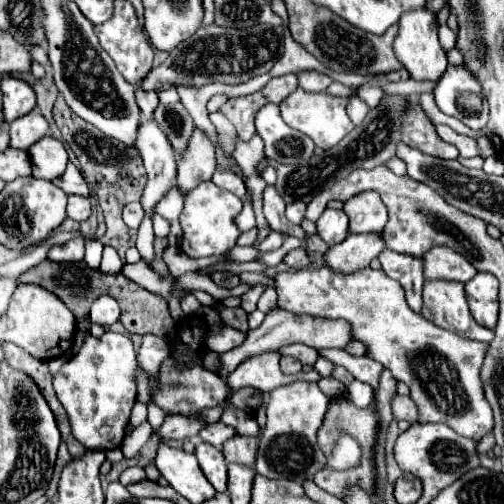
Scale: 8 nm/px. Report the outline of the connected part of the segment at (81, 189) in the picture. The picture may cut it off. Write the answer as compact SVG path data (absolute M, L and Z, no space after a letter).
M68 163L66 171L64 171L60 177L56 177L54 185L60 187L60 189L62 189L64 193L68 193L68 195L84 195L84 197L90 195L88 185L86 185L82 173L76 169L74 163Z

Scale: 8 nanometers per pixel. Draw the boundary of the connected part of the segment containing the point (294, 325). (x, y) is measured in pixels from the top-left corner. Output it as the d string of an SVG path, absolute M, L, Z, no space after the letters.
M274 309L272 313L266 315L264 323L258 327L258 329L250 329L246 333L246 341L228 351L228 353L222 353L220 355L220 367L216 371L218 377L226 379L242 361L254 357L254 355L260 355L260 353L266 353L266 351L276 351L284 345L292 345L292 343L304 343L308 347L314 347L314 349L328 349L328 347L336 347L336 349L344 349L348 345L348 341L352 339L350 335L350 325L342 319L314 319L310 315L294 315L294 313L288 313L288 311L282 311L282 309Z

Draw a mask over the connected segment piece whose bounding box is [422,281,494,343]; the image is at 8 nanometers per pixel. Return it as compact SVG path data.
M426 281L422 315L460 337L490 343L494 333L478 325L468 309L464 285L456 281Z

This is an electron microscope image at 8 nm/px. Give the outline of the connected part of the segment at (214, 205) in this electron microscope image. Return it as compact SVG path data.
M212 181L200 183L194 191L190 191L184 197L184 211L180 217L180 225L184 229L182 239L182 251L188 257L210 257L210 255L224 255L240 237L240 229L236 227L234 219L242 211L242 199L238 199L234 193L228 193L220 187L216 187Z

